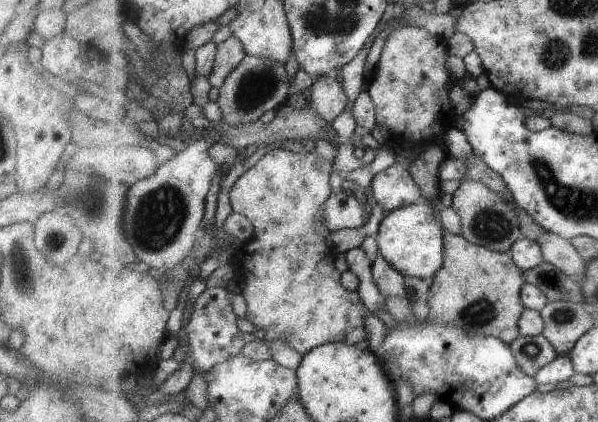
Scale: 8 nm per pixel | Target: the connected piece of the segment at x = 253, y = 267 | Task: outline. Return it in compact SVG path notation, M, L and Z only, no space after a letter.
M274 149L269 151L264 157L254 166L245 171L244 175L235 183L232 193L230 194L230 203L233 210L236 213L246 216L255 227L255 236L247 243L242 245L244 250L245 259L243 260L243 268L240 268L239 274L241 275L241 281L244 283L244 297L247 301L248 311L246 312L246 319L253 323L258 329L264 330L264 338L271 343L282 342L289 345L292 349L295 349L301 356L305 357L313 349L320 347L321 345L329 342L340 342L346 345L357 345L360 341L367 338L367 331L363 327L363 319L369 312L361 300L360 294L355 291L349 291L341 285L341 271L335 267L336 254L333 252L330 242L327 243L327 237L331 235L331 231L328 229L328 211L326 210L326 204L332 197L331 184L331 167L333 167L331 161L321 158L316 155L315 152L309 154L293 153L293 151L285 151L285 149Z

